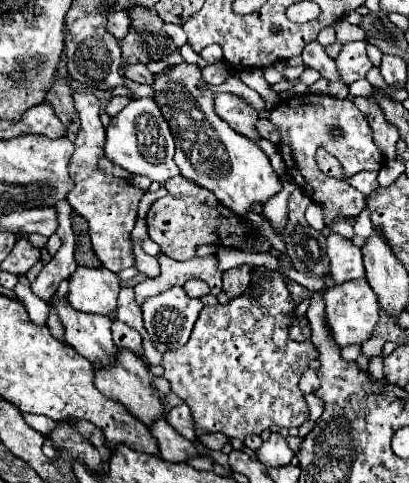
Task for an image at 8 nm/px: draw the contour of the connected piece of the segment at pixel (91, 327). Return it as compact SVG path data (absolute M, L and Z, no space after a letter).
M56 294L48 300L48 304L58 312L60 322L66 330L66 342L90 362L108 364L114 356L114 342L110 332L110 318L108 316L94 316L74 312L66 298L56 298Z

